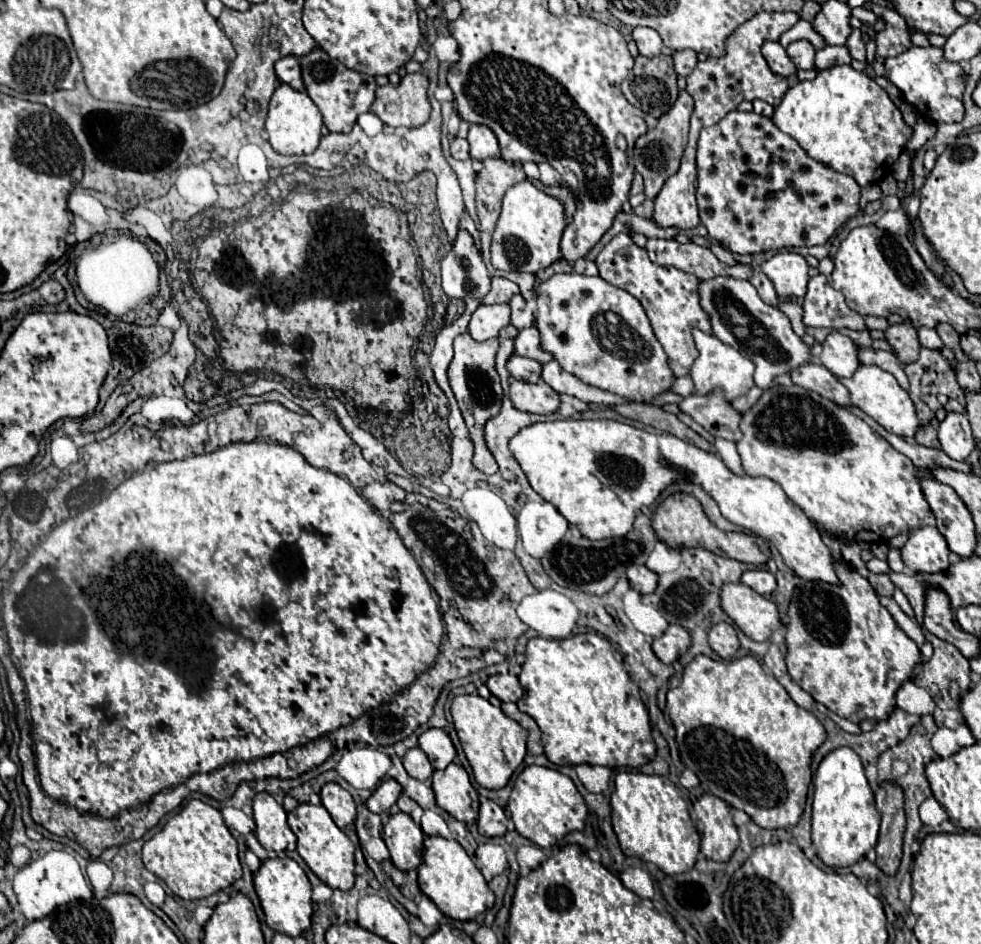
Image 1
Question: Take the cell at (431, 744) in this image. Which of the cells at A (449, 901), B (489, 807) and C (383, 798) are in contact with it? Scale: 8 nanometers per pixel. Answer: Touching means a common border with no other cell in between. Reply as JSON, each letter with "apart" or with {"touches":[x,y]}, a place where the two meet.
{"A":"apart","B":"apart","C":"apart"}

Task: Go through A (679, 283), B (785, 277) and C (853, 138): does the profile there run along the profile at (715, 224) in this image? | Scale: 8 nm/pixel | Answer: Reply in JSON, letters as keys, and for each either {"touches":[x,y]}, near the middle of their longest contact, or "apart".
{"A":"apart","B":{"touches":[788,248]},"C":{"touches":[812,157]}}

